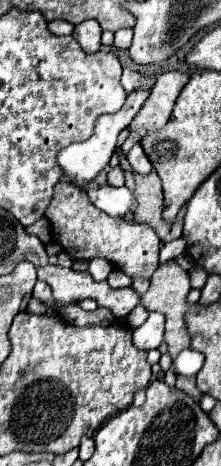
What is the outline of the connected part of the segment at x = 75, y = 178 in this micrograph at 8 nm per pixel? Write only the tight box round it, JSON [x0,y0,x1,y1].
[56,91,148,187]

